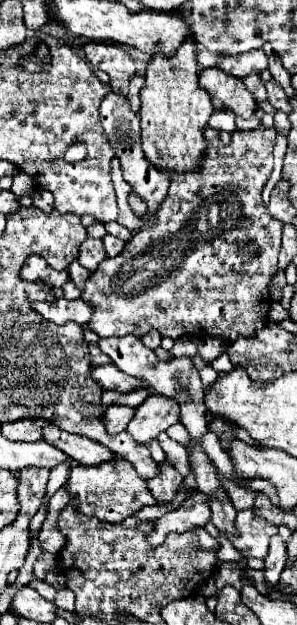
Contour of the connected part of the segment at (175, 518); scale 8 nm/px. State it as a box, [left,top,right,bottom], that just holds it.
[152,494,210,546]

